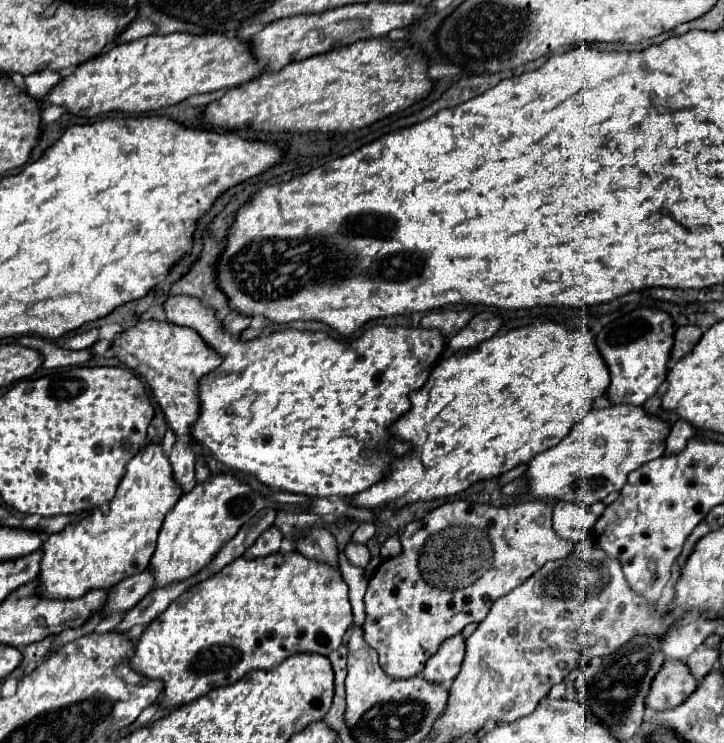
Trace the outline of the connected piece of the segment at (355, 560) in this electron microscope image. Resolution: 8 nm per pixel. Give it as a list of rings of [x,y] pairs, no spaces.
[[[349,542],[347,548],[345,548],[345,554],[347,554],[349,562],[353,566],[359,566],[359,568],[365,568],[367,562],[369,562],[369,558],[371,558],[367,546],[365,544],[357,544],[357,542]]]

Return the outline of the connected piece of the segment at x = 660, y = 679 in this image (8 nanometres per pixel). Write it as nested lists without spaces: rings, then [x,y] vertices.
[[[667,660],[655,676],[655,682],[651,684],[647,708],[651,708],[653,712],[677,708],[683,700],[687,700],[691,692],[695,692],[695,688],[697,680],[693,678],[687,664],[679,660]]]

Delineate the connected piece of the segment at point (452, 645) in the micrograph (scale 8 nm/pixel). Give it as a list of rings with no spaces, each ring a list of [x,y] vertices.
[[[455,634],[453,638],[447,638],[435,656],[429,658],[425,664],[423,676],[429,682],[439,682],[445,686],[451,686],[455,676],[461,670],[461,662],[465,658],[465,638],[463,634]]]

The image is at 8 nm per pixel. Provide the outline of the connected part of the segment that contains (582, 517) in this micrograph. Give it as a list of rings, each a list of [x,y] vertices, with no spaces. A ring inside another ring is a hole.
[[[557,502],[555,504],[555,532],[559,538],[579,542],[589,536],[597,522],[597,516],[585,504]]]

